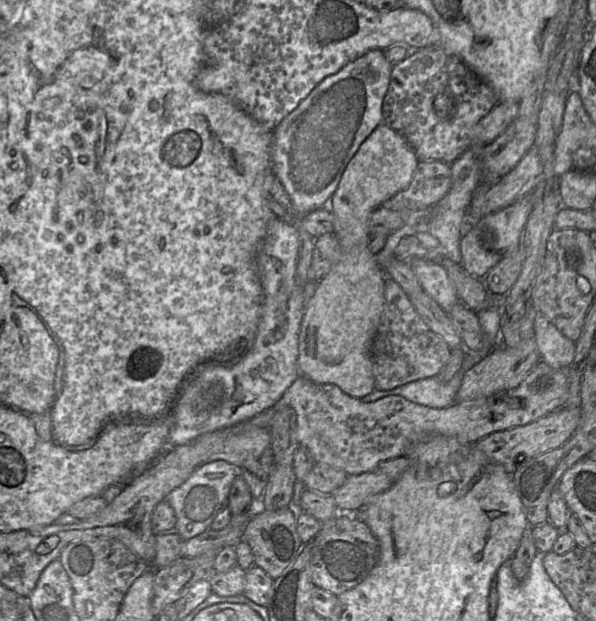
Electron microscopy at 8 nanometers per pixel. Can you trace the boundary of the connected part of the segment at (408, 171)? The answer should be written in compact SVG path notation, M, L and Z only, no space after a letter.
M380 124L362 143L347 165L328 207L334 216L334 234L340 244L340 260L320 280L308 301L298 339L298 367L301 375L316 384L335 384L344 393L363 398L375 390L371 348L385 304L385 272L369 247L369 217L373 211L396 193L406 189L415 174L418 163L416 153L397 131Z

